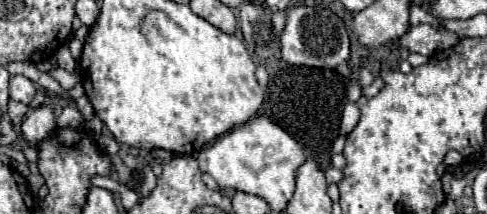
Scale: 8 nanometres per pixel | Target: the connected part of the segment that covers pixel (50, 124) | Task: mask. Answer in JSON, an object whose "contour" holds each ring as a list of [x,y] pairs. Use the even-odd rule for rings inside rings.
{"contour":[[[40,105],[36,107],[34,111],[30,111],[30,115],[24,119],[22,127],[20,127],[20,133],[22,137],[34,145],[36,141],[44,139],[48,133],[52,133],[56,129],[56,117],[54,117],[54,111],[52,107],[48,105]]]}

